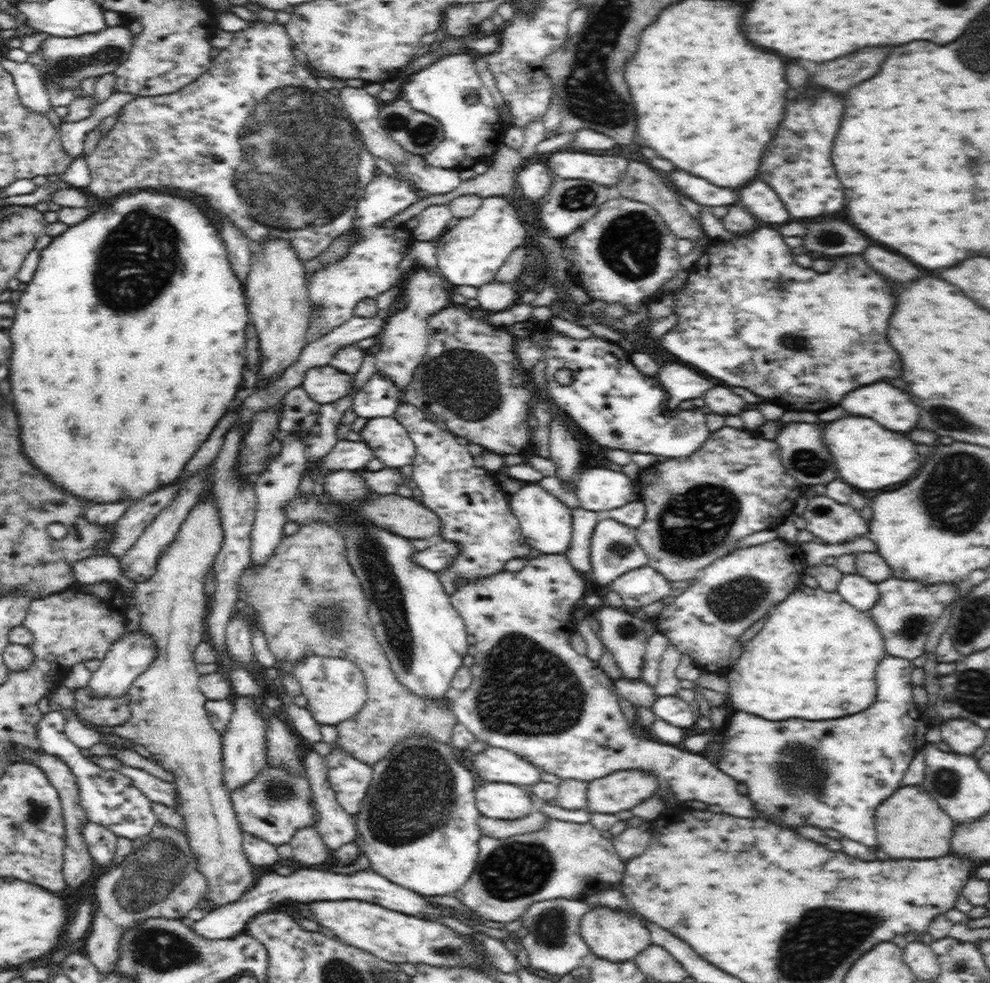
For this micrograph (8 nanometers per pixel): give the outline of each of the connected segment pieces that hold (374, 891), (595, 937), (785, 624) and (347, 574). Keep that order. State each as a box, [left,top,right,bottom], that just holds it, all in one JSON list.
[[190,866,480,939],[580,907,653,963],[730,585,886,720],[237,522,458,764]]

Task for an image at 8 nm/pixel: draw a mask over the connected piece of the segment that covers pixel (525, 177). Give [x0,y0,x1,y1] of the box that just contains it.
[516,163,555,204]

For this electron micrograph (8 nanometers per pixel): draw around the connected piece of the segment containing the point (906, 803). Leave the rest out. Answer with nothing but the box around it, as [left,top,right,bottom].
[875,785,956,861]

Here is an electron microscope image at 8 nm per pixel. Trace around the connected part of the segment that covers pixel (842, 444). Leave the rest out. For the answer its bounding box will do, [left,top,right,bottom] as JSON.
[826,418,918,490]

